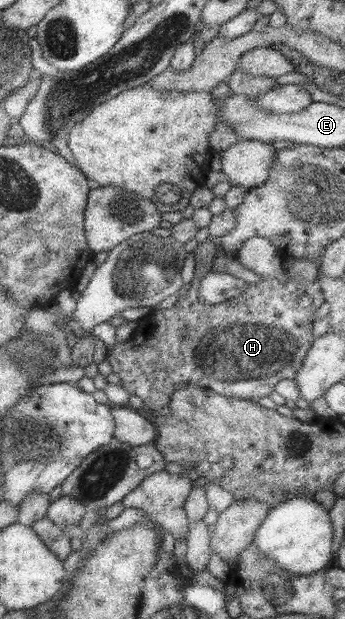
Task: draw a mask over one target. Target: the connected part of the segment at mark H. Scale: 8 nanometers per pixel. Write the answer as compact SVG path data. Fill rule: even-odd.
M206 241L199 243L194 251L196 259L195 279L193 279L193 283L191 283L191 287L189 288L185 298L180 297L178 302L171 308L163 309L158 312L154 311L149 316L142 318L139 321L138 330L136 330L128 340L117 342L113 348L113 352L107 356L107 359L112 365L112 372L116 373L116 375L120 377L123 387L130 393L130 395L138 395L144 401L144 404L151 409L160 410L162 407L167 406L173 392L176 390L176 387L181 385L183 382L210 389L219 395L224 395L229 398L257 400L260 397L268 396L274 391L276 383L279 383L282 379L294 379L297 372L301 369L305 356L316 338L313 336L313 318L319 307L321 307L325 301L319 280L314 280L312 283L308 284L302 284L302 281L297 278L289 278L288 281L283 284L275 277L264 277L259 282L250 283L249 286L245 287L241 294L236 295L234 298L228 299L223 303L209 305L200 300L199 290L201 280L203 279L203 271L209 271L209 261L211 261L211 253L213 251L214 248L212 242ZM303 294L307 294L311 299L313 299L313 304L308 308L299 306L299 302L297 301L299 296Z

